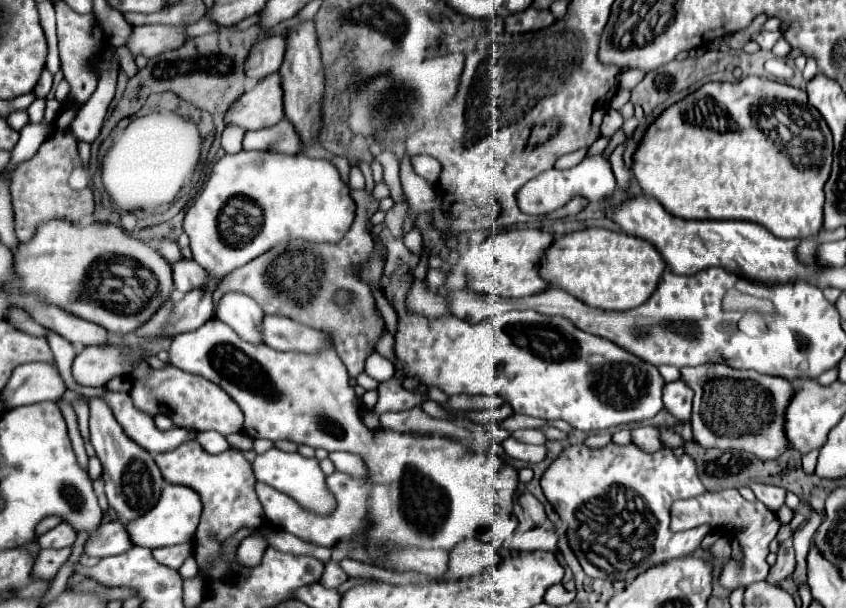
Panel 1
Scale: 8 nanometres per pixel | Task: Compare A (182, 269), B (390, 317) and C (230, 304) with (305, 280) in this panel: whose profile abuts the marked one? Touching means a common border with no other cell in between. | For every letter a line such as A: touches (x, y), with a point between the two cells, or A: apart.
A: touches (218, 287)
B: touches (378, 309)
C: touches (244, 294)

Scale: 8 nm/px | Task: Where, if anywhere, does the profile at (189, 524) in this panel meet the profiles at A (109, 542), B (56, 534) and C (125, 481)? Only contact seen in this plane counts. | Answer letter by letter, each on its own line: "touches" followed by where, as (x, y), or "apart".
A: touches (129, 535)
B: apart
C: touches (151, 508)

